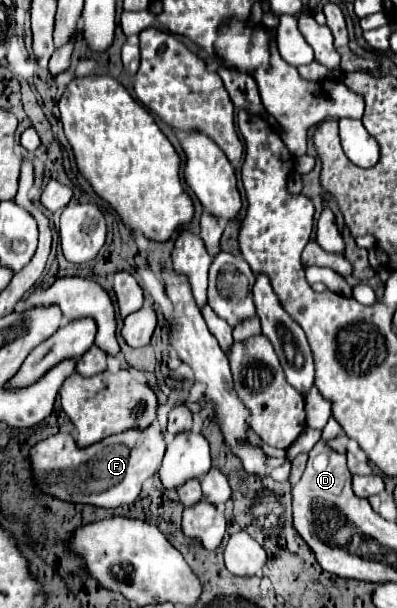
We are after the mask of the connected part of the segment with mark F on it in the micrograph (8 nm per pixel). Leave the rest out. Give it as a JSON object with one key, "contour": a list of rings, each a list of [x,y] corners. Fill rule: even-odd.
{"contour":[[[149,425],[147,429],[129,429],[127,433],[105,437],[89,447],[77,447],[69,433],[57,433],[31,449],[31,463],[35,481],[43,493],[73,503],[121,507],[139,497],[143,481],[159,471],[163,453],[165,435],[155,425]]]}

